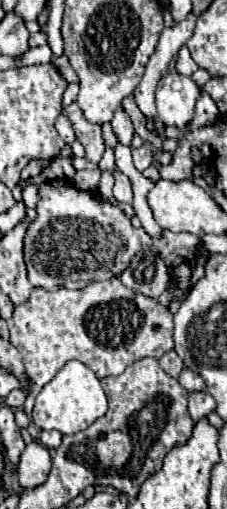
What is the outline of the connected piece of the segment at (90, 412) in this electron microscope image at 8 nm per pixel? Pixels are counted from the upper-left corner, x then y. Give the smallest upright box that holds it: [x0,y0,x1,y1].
[32,360,108,434]

